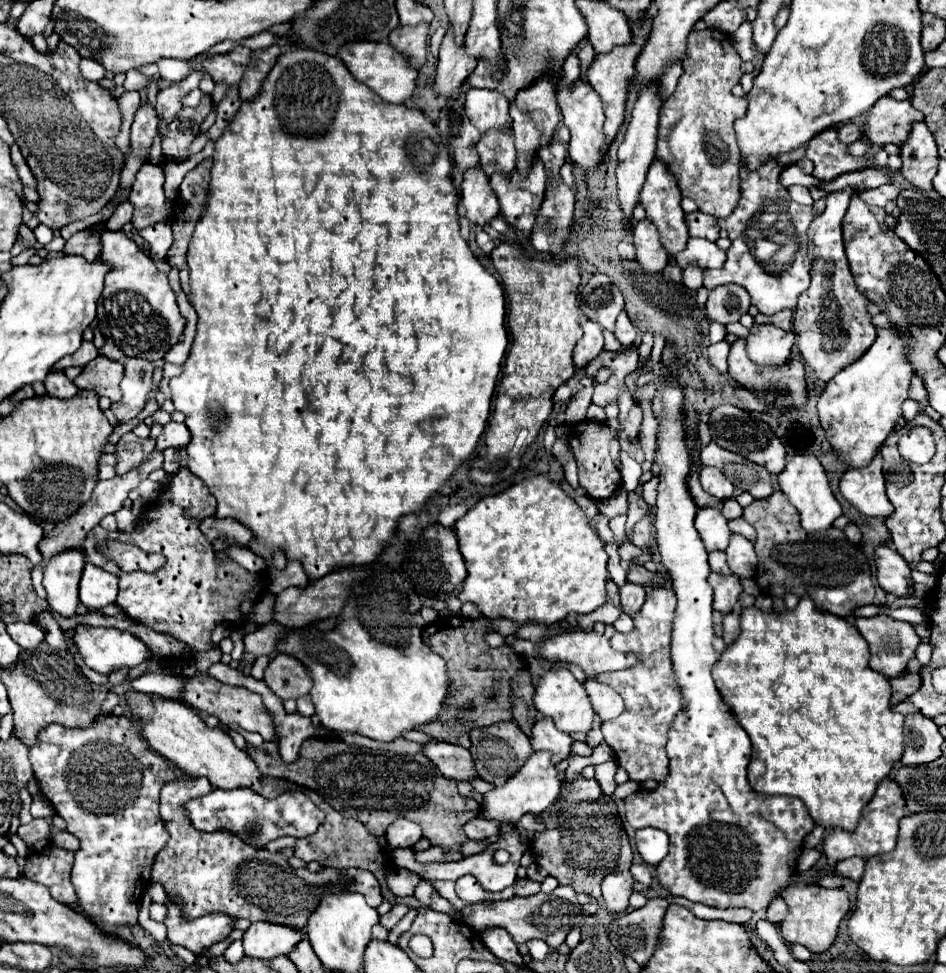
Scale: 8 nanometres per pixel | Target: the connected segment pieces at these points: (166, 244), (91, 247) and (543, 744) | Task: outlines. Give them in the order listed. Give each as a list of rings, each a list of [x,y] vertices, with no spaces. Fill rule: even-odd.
[[[160,222],[154,226],[148,226],[138,232],[148,244],[150,244],[150,256],[156,260],[164,260],[168,248],[172,246],[172,228],[168,222]]]
[[[106,224],[90,226],[82,232],[76,232],[70,240],[66,240],[64,254],[80,254],[86,260],[96,258],[102,252],[102,248],[100,248],[100,232],[102,230],[106,230]]]
[[[542,718],[532,726],[532,750],[548,750],[552,754],[552,764],[558,764],[568,758],[572,742],[574,740],[566,732],[560,732],[548,718]]]

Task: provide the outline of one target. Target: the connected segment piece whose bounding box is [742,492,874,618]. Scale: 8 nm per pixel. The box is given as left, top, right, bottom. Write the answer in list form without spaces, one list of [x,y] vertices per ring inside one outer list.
[[[774,492],[772,496],[768,496],[764,500],[756,500],[754,504],[746,506],[742,518],[746,522],[750,522],[756,528],[756,534],[758,534],[758,538],[754,542],[754,548],[756,548],[756,554],[758,554],[758,584],[766,594],[784,596],[786,592],[794,592],[794,594],[802,596],[806,592],[808,596],[812,596],[812,600],[816,602],[818,608],[828,610],[836,616],[844,616],[844,618],[854,616],[856,608],[872,604],[874,584],[872,584],[870,564],[866,562],[866,556],[864,556],[862,548],[856,546],[856,544],[850,544],[842,530],[830,526],[828,530],[820,532],[820,538],[816,538],[816,534],[806,532],[800,526],[798,510],[790,504],[790,500],[784,496],[784,492]]]

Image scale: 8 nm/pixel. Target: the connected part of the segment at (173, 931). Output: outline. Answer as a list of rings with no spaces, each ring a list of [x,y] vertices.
[[[166,896],[164,904],[168,908],[164,918],[164,924],[168,926],[168,940],[198,956],[212,944],[228,938],[228,934],[234,930],[236,918],[230,918],[224,912],[212,912],[194,920],[184,920],[184,912],[180,912],[180,898]]]

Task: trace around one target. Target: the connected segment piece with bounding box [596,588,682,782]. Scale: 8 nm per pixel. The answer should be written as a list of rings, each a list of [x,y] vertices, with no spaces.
[[[652,588],[646,594],[642,608],[632,616],[634,628],[628,634],[616,632],[610,638],[612,648],[620,652],[638,652],[640,662],[632,668],[606,672],[596,676],[602,684],[616,688],[616,692],[624,700],[624,712],[602,726],[604,740],[616,754],[618,766],[626,768],[632,780],[644,782],[646,778],[664,780],[668,776],[668,756],[666,756],[666,742],[668,742],[668,724],[680,712],[680,690],[676,688],[676,680],[672,676],[672,662],[670,662],[670,634],[672,634],[672,616],[676,608],[676,596],[672,588]]]

